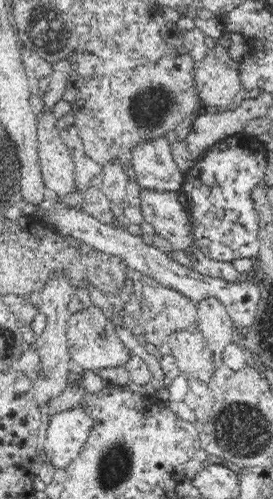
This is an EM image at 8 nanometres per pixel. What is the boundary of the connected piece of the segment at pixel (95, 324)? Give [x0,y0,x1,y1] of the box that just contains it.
[66,306,133,370]

